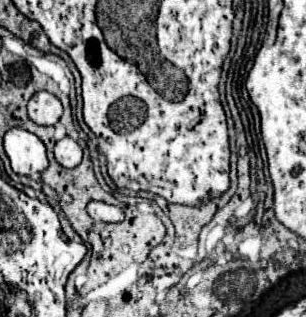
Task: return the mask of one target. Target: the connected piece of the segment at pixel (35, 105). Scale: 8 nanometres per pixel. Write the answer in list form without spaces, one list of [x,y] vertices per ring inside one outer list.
[[[38,91],[28,101],[28,115],[38,125],[56,125],[62,117],[62,103],[48,91]]]

